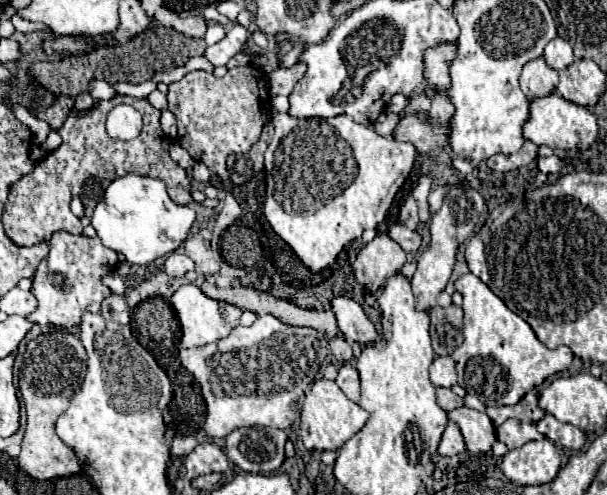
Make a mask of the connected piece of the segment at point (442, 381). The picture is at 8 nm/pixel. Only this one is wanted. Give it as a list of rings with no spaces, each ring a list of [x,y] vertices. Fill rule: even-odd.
[[[438,356],[430,366],[430,380],[434,386],[452,388],[456,384],[454,360],[450,356]]]

